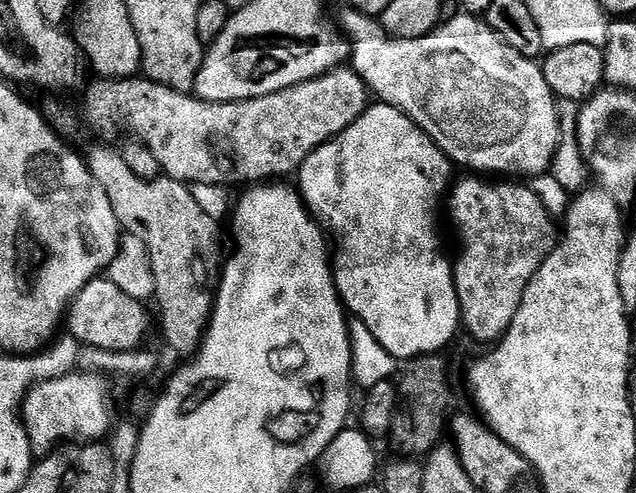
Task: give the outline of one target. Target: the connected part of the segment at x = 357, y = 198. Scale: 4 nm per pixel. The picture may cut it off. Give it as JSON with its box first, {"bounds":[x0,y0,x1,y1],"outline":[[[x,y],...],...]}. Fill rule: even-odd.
{"bounds":[298,103,462,359],"outline":[[[372,103],[346,131],[309,155],[298,171],[300,196],[334,242],[336,292],[347,312],[366,323],[374,331],[374,339],[397,359],[439,354],[462,325],[454,265],[444,258],[444,245],[436,230],[440,205],[442,209],[454,181],[452,169],[453,162],[403,111]]]}

